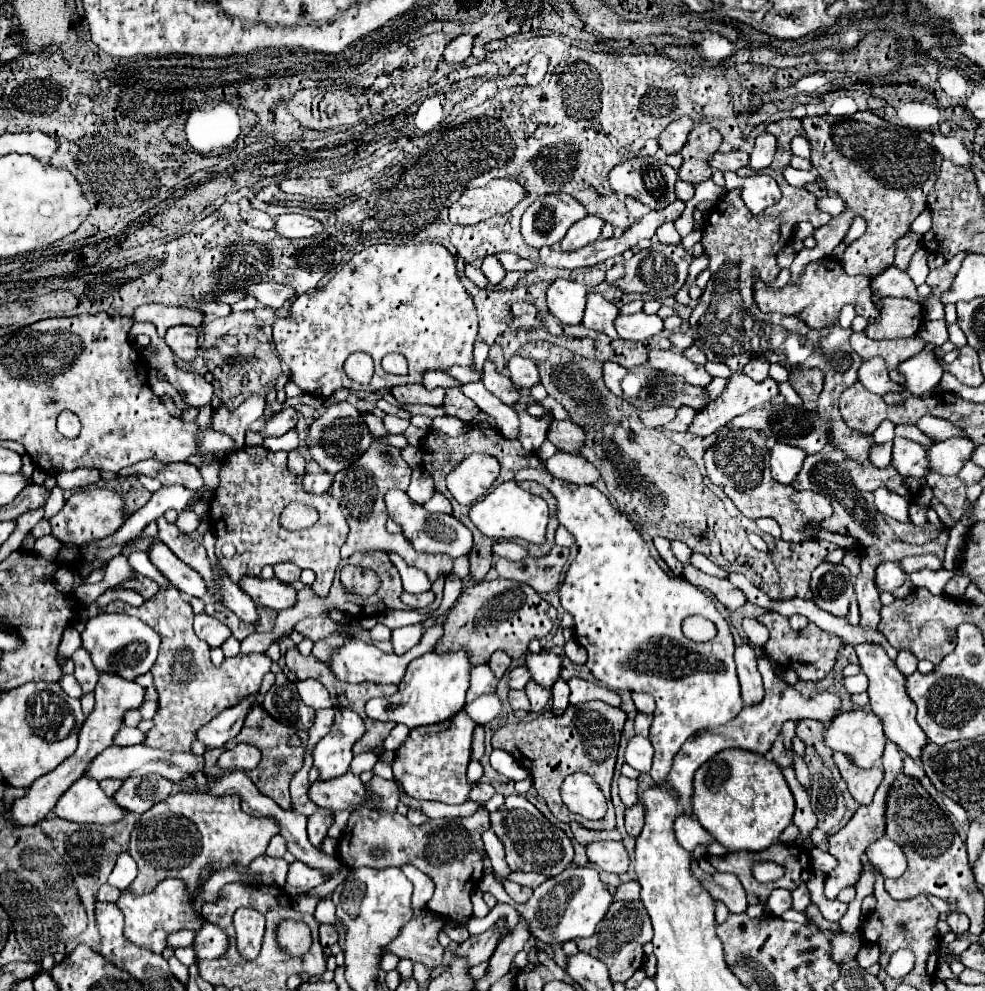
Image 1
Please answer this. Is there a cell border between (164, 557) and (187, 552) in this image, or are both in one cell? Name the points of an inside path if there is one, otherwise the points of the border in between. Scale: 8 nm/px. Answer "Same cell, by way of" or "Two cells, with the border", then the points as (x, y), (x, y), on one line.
Two cells, with the border (159, 541), (166, 544), (184, 564), (190, 565), (190, 568), (193, 568), (200, 574), (202, 580), (206, 583), (207, 591)

